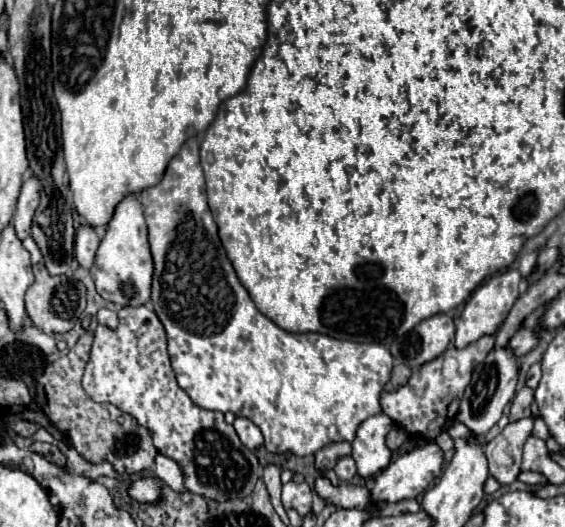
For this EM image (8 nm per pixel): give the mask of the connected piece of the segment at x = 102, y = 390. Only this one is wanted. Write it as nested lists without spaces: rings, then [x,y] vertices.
[[[147,306],[139,308],[121,308],[119,310],[119,330],[109,330],[105,326],[97,326],[93,334],[93,346],[91,346],[91,358],[85,366],[83,374],[83,388],[95,402],[109,402],[117,406],[121,412],[133,416],[141,426],[145,426],[151,432],[155,448],[173,458],[185,478],[185,486],[191,494],[201,494],[203,498],[213,498],[213,502],[227,502],[229,498],[243,498],[245,494],[251,494],[257,480],[259,480],[259,462],[253,450],[245,448],[233,430],[223,420],[221,412],[203,410],[185,394],[185,390],[179,388],[177,378],[171,368],[169,352],[167,352],[167,334],[163,324],[159,322],[157,314],[149,310]]]

